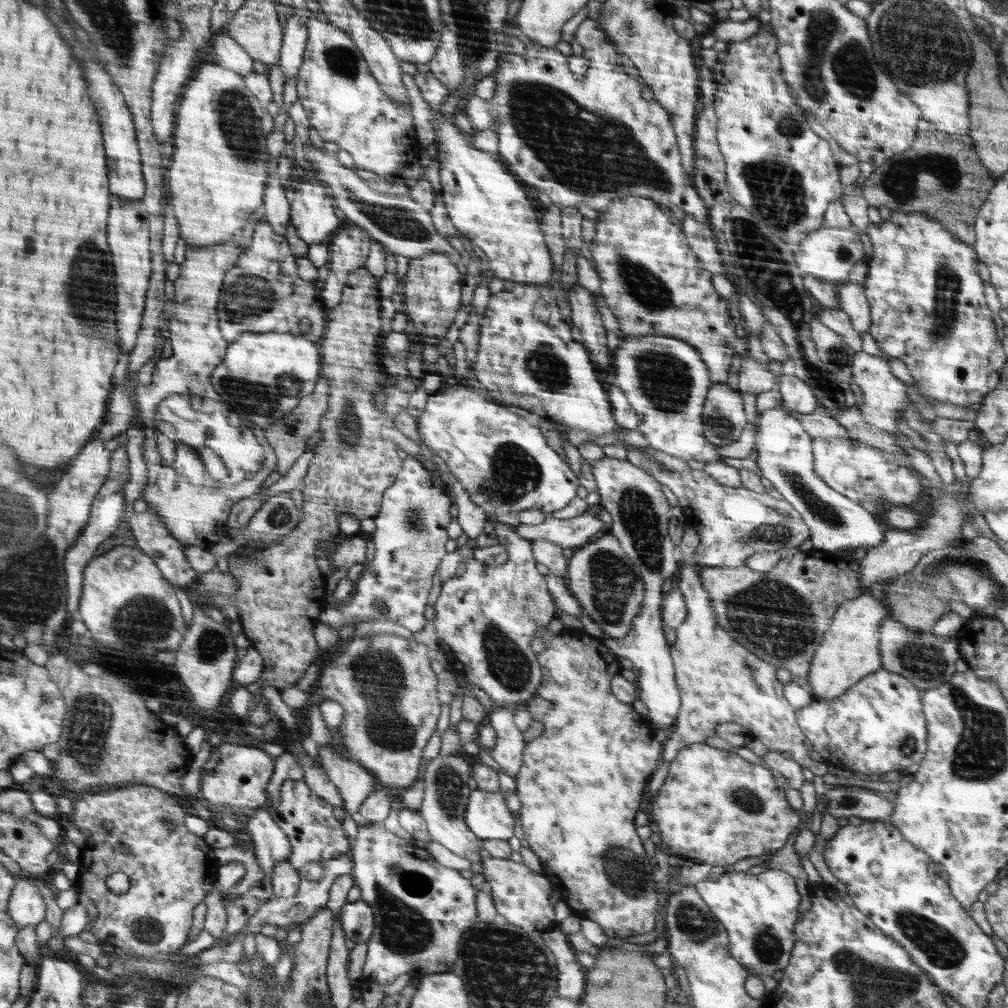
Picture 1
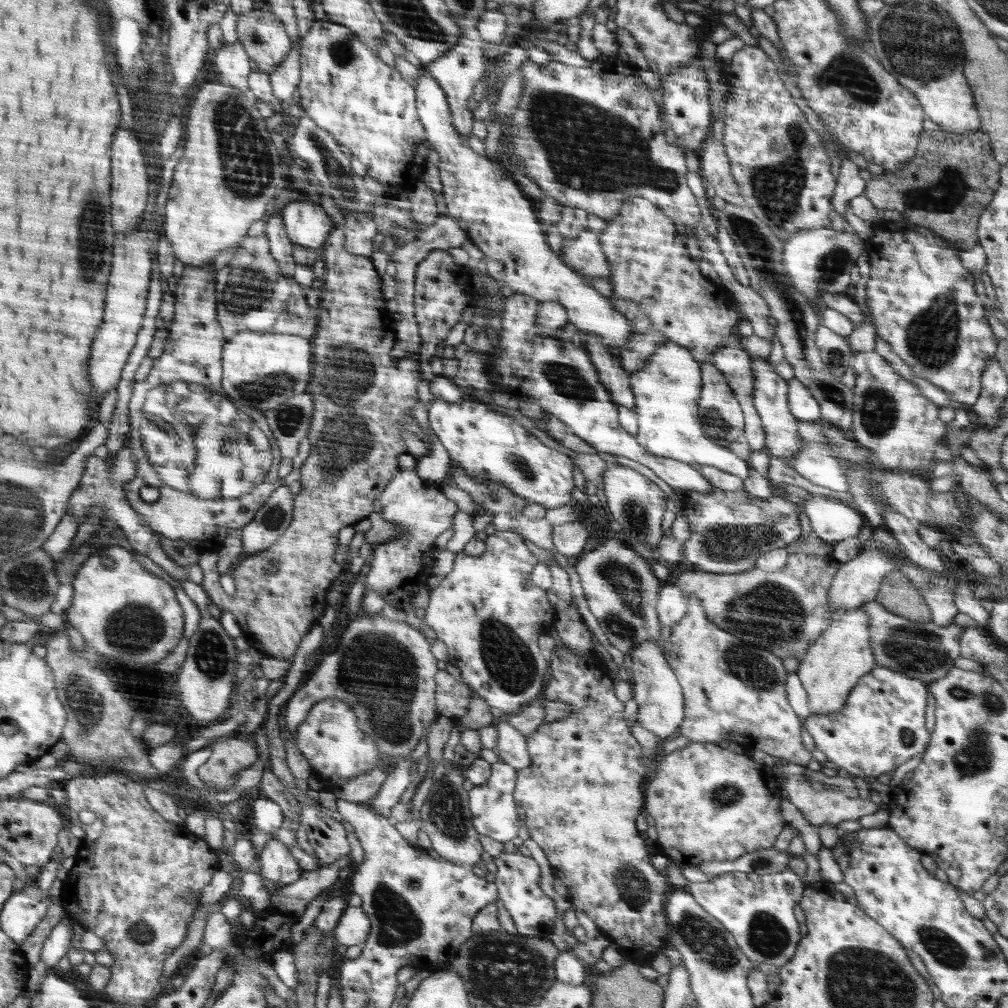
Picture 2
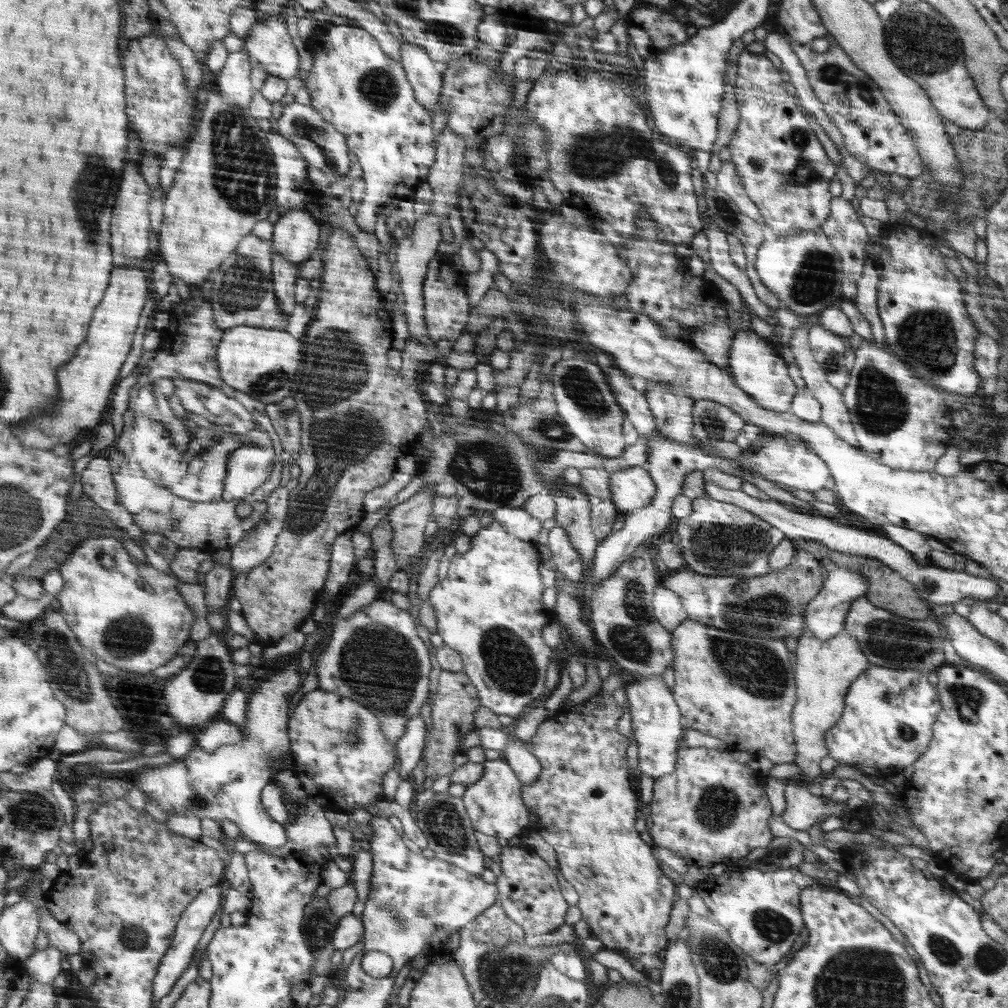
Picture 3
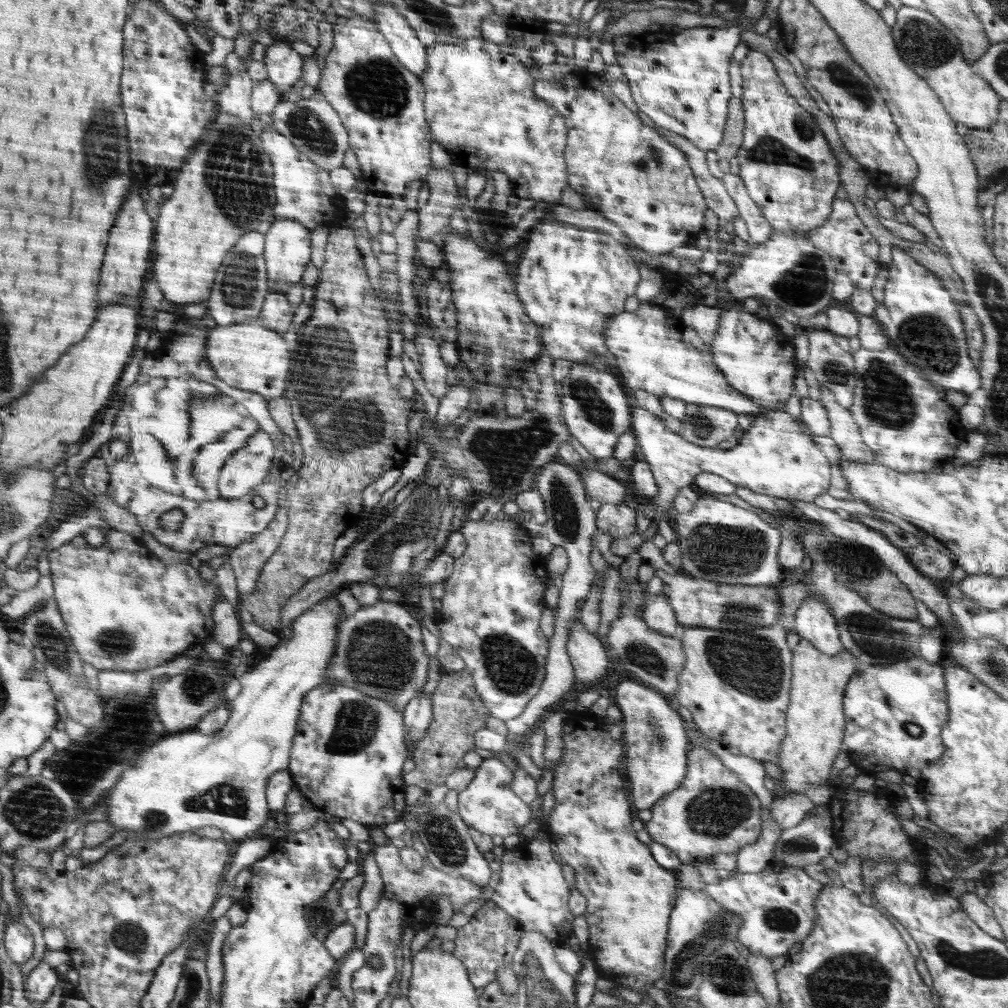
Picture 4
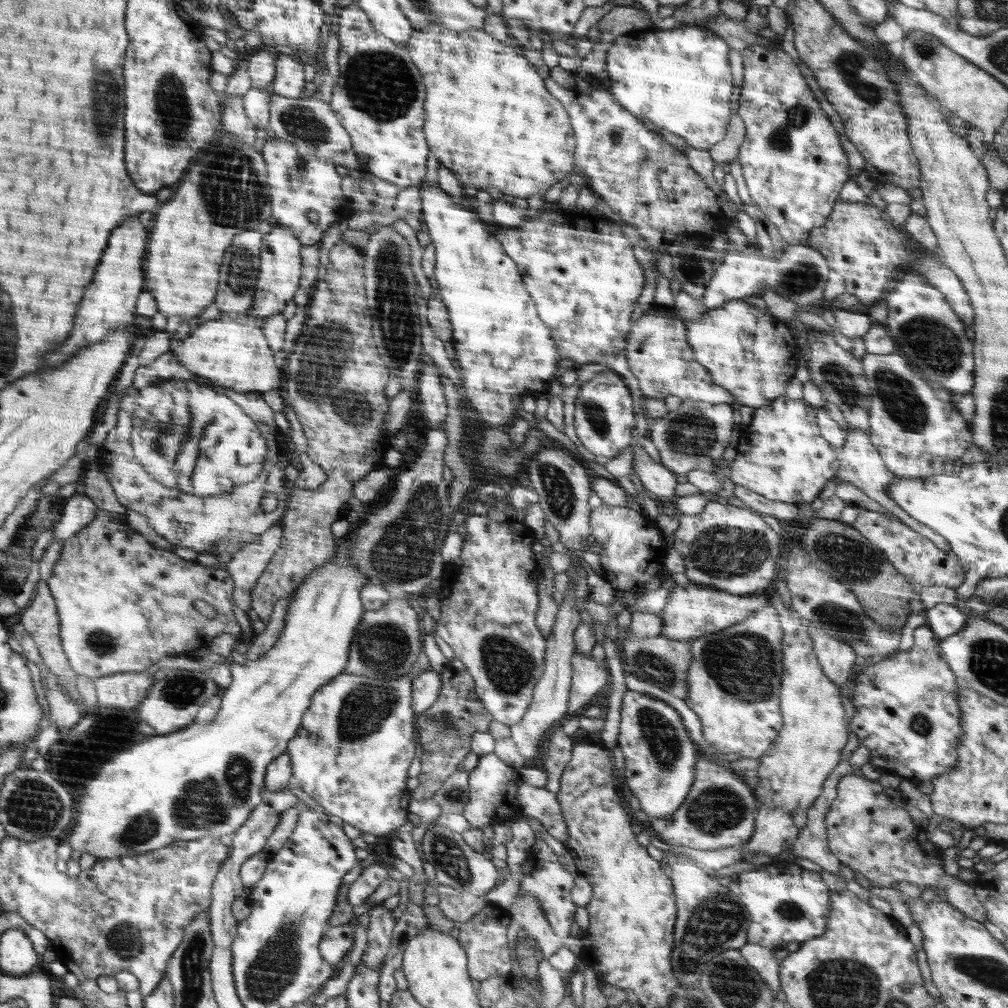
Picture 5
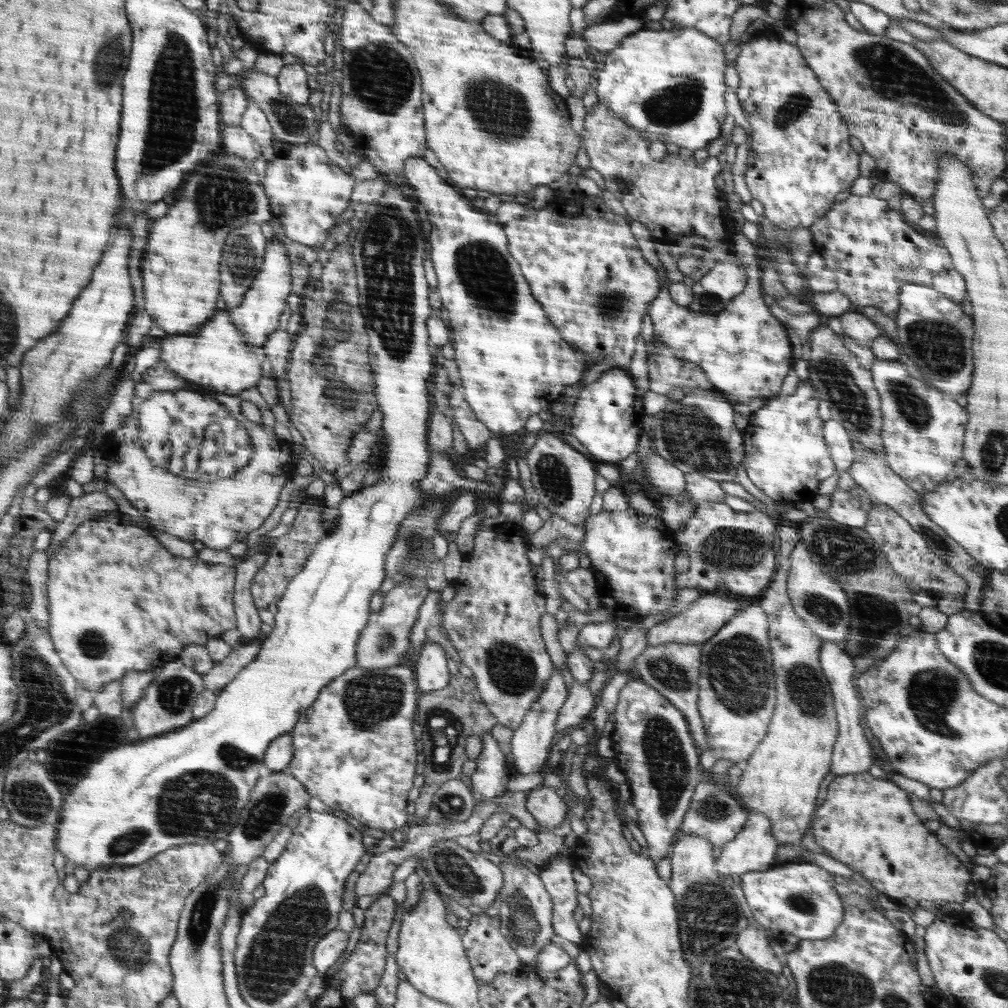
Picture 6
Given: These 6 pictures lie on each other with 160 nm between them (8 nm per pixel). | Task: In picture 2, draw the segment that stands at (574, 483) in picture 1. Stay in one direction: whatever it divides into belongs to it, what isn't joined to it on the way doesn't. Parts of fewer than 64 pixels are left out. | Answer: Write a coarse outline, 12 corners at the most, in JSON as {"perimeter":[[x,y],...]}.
{"perimeter":[[434,399],[429,425],[476,483],[564,506],[572,462],[485,401]]}

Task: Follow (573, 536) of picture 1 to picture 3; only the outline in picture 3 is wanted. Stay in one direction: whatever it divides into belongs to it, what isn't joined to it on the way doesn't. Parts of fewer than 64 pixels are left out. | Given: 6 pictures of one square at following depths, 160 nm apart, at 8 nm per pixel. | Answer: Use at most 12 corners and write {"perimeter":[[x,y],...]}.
{"perimeter":[[567,532],[548,533],[552,562],[569,580],[581,583],[583,562]]}

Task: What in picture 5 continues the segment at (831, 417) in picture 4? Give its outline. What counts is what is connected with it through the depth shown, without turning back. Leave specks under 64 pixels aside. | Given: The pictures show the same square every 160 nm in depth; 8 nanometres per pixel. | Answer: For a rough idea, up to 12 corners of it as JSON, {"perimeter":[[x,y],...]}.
{"perimeter":[[847,430],[831,480],[847,481],[940,550],[949,542],[887,494],[896,480],[869,435]]}

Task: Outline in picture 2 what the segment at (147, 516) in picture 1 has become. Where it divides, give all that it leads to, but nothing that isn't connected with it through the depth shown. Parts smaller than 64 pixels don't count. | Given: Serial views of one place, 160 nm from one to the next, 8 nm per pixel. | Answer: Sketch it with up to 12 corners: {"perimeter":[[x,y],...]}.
{"perimeter":[[132,450],[92,455],[67,513],[82,520],[103,506],[132,550],[179,582],[201,584],[199,565],[173,561],[129,502]]}

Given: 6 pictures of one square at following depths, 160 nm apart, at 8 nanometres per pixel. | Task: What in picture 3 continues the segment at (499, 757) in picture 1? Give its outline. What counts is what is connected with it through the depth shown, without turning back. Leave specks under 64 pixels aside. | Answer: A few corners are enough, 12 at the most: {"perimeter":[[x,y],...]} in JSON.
{"perimeter":[[510,736],[502,758],[511,763],[521,785],[543,769],[526,742]]}

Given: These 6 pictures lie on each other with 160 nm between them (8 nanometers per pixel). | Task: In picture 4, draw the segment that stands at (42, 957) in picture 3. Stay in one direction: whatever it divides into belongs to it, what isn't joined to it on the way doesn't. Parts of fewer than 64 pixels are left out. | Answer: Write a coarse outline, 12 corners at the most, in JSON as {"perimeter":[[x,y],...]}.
{"perimeter":[[42,962],[24,981],[30,1003],[42,1006],[59,981],[50,964]]}

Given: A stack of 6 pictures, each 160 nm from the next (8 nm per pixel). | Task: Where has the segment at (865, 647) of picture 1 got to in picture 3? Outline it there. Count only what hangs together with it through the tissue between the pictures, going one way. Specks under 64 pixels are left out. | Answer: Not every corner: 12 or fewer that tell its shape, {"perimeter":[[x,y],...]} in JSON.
{"perimeter":[[846,629],[799,637],[791,721],[800,778],[823,776],[825,732],[870,664]]}

